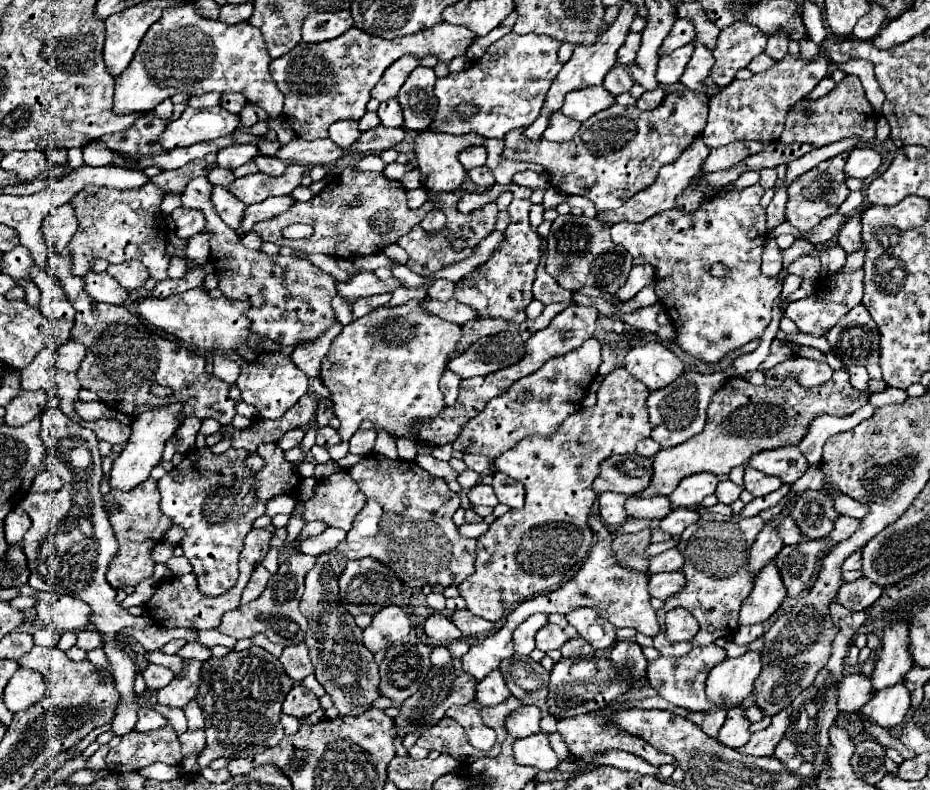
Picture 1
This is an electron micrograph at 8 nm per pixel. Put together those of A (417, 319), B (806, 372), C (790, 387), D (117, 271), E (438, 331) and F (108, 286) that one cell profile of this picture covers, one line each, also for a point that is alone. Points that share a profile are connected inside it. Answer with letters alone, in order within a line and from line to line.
A E
B
C
D
F

